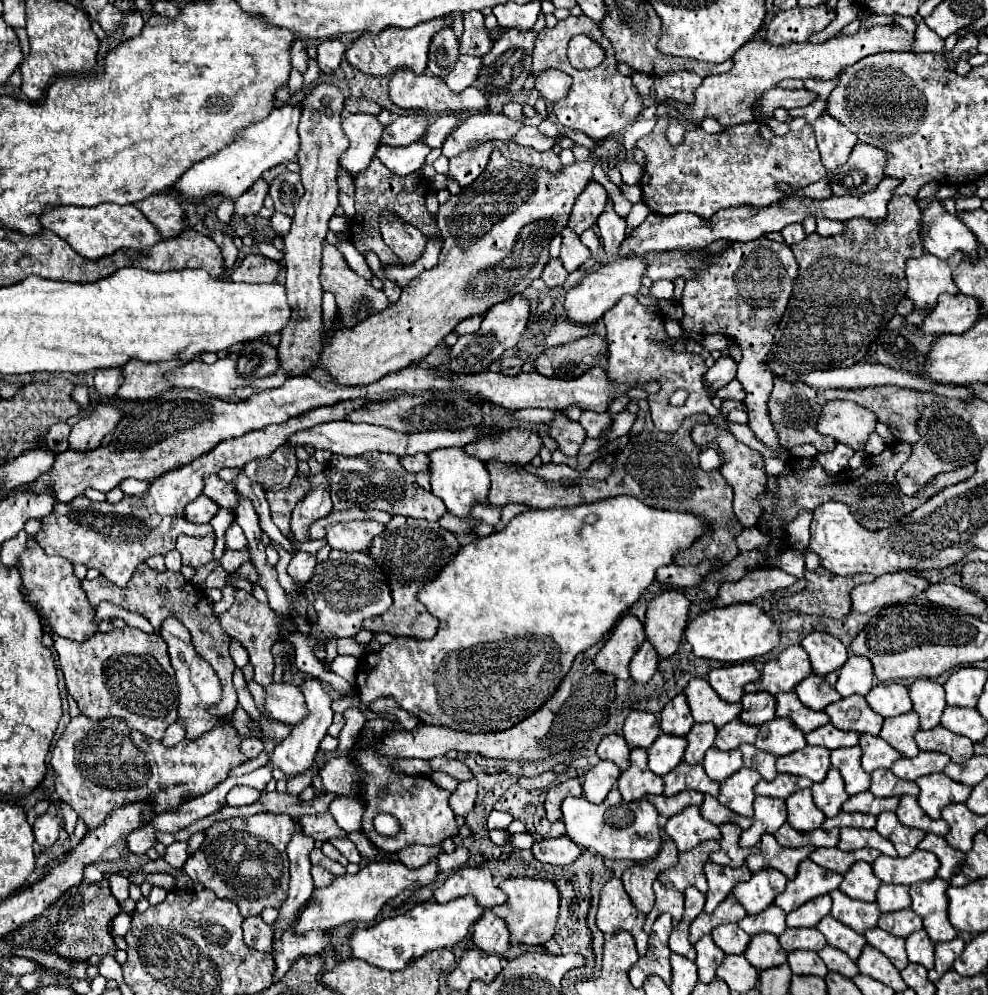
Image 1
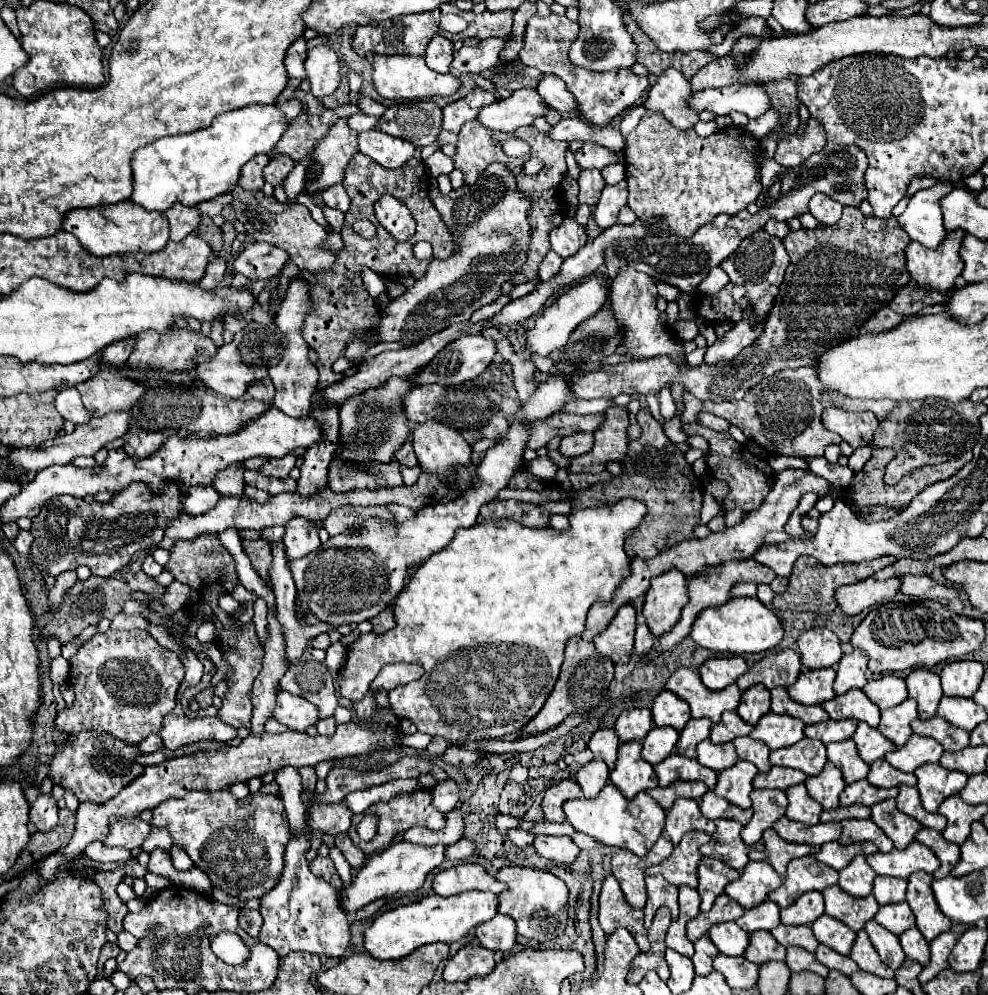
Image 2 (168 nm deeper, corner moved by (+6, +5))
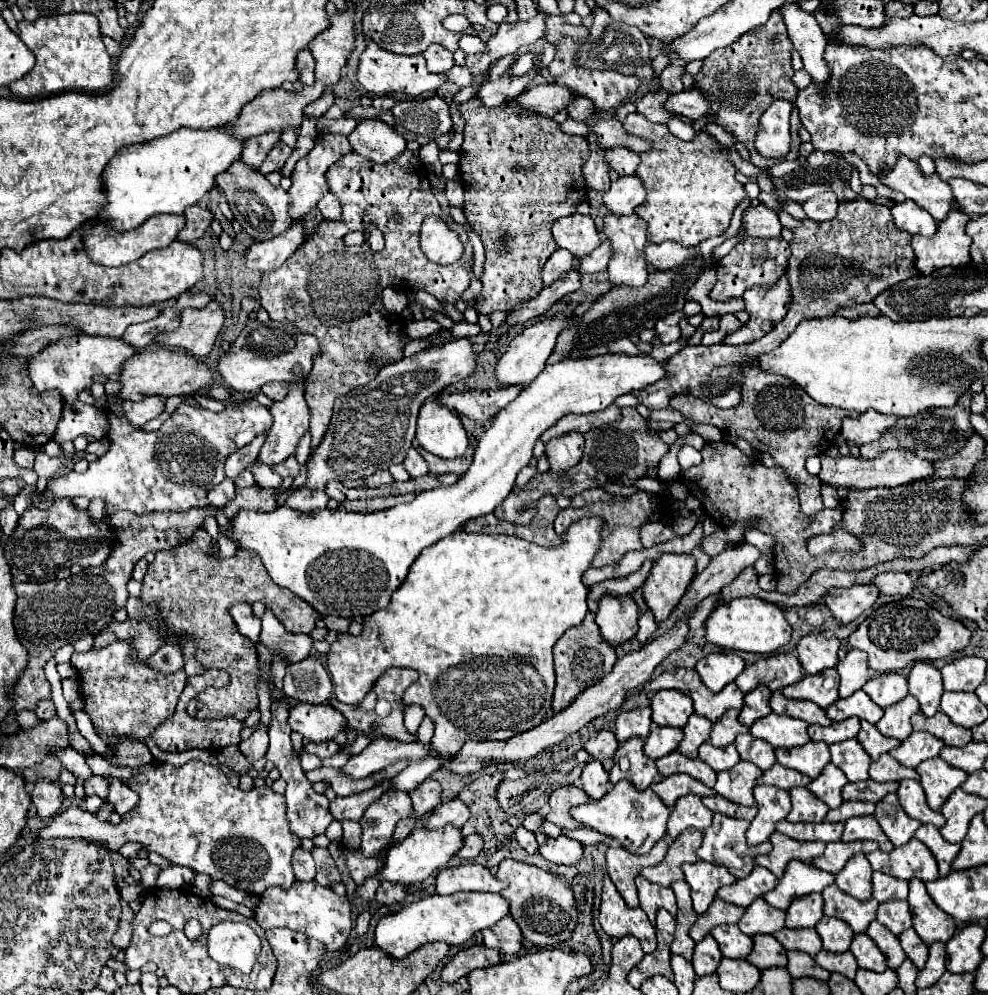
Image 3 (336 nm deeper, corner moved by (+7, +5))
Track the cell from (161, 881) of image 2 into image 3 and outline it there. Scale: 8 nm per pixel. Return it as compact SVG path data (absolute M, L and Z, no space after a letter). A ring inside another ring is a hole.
M169 866L163 868L157 876L157 888L165 888L165 890L181 888L183 882L193 882L193 870L181 866Z

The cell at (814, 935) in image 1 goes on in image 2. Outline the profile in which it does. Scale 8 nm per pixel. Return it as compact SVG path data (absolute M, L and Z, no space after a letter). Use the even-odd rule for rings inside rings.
M776 926L772 930L772 936L782 944L782 946L800 946L808 952L816 952L818 940L814 938L814 932L810 926Z

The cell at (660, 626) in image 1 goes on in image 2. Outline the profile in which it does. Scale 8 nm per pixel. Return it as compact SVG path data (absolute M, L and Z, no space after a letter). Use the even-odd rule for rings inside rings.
M668 570L652 578L642 614L654 636L670 632L670 628L680 620L680 610L688 602L686 584L686 576L678 570Z

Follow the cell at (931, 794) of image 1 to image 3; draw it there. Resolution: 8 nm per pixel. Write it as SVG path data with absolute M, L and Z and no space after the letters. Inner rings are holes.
M931 758L931 760L921 762L917 766L917 772L921 776L919 782L925 790L927 804L931 810L941 810L941 806L945 804L949 794L953 790L957 790L967 778L967 774L963 770L949 766L941 758Z

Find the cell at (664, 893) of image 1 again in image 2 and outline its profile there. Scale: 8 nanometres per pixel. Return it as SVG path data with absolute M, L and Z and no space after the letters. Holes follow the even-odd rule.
M646 876L646 892L648 902L644 906L644 924L646 928L652 924L652 918L660 906L668 906L672 912L672 920L678 918L678 888L670 886L662 876Z

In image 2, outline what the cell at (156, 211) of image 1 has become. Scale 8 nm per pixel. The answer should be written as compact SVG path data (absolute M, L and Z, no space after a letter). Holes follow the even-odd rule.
M174 204L174 208L168 208L164 214L170 222L170 240L174 240L174 242L180 242L188 234L194 234L200 226L200 210L198 208Z

